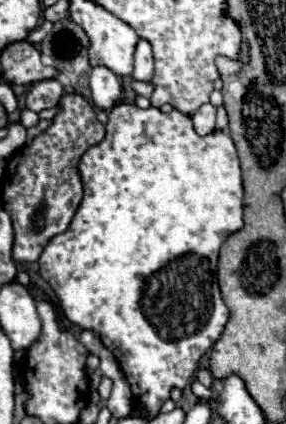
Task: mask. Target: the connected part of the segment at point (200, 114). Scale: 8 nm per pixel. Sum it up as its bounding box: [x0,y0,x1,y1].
[191,103,215,135]

